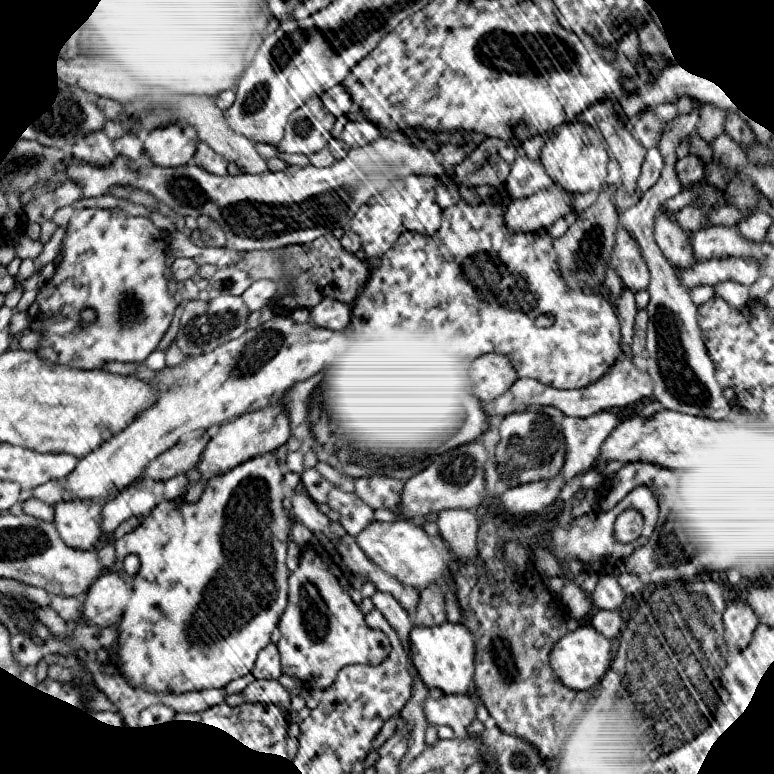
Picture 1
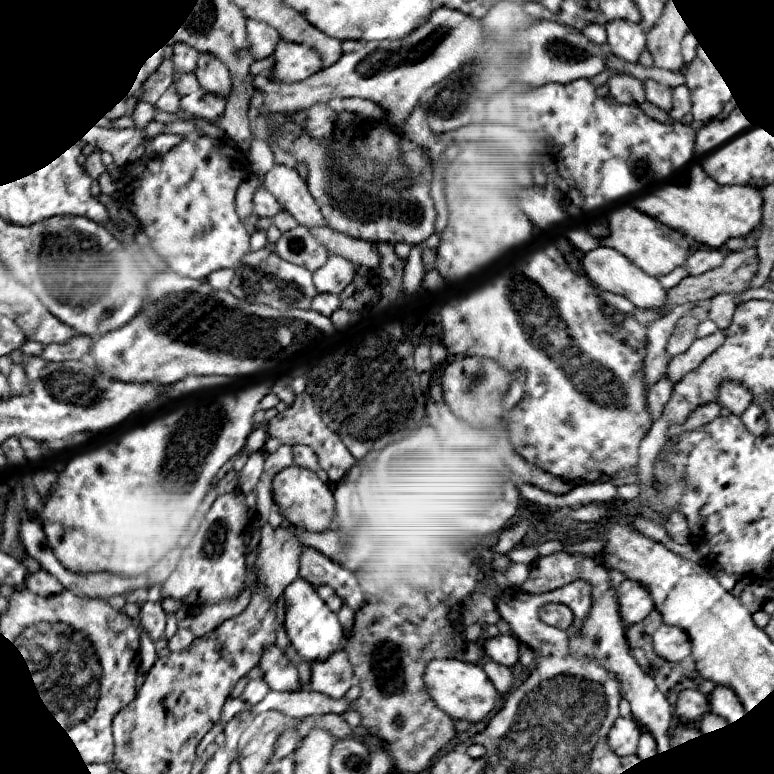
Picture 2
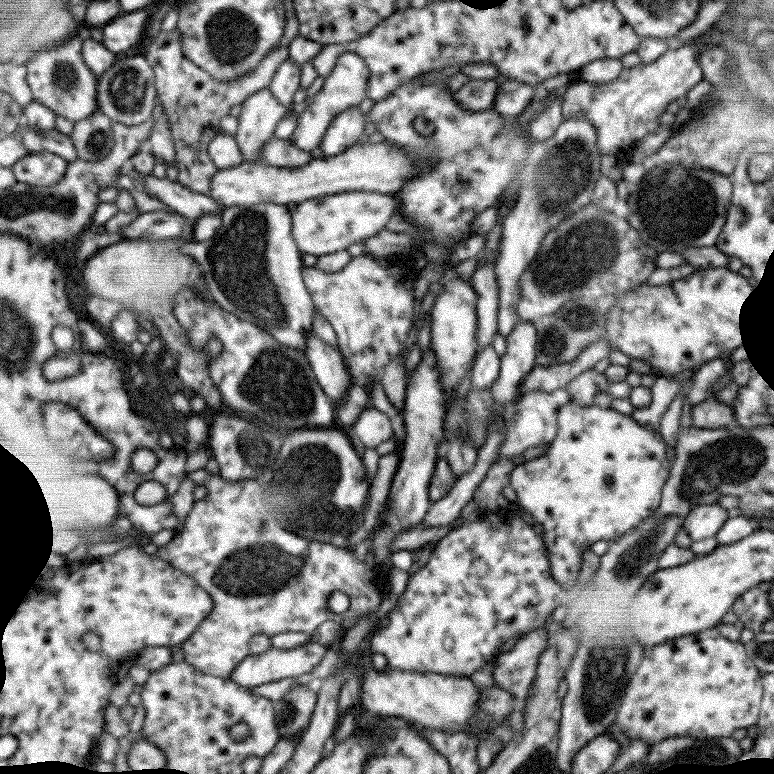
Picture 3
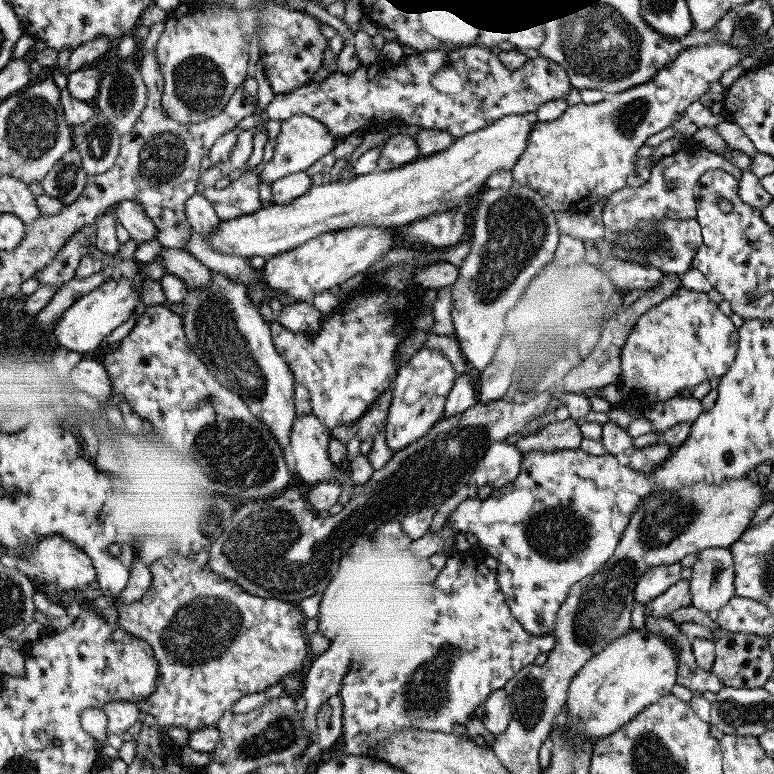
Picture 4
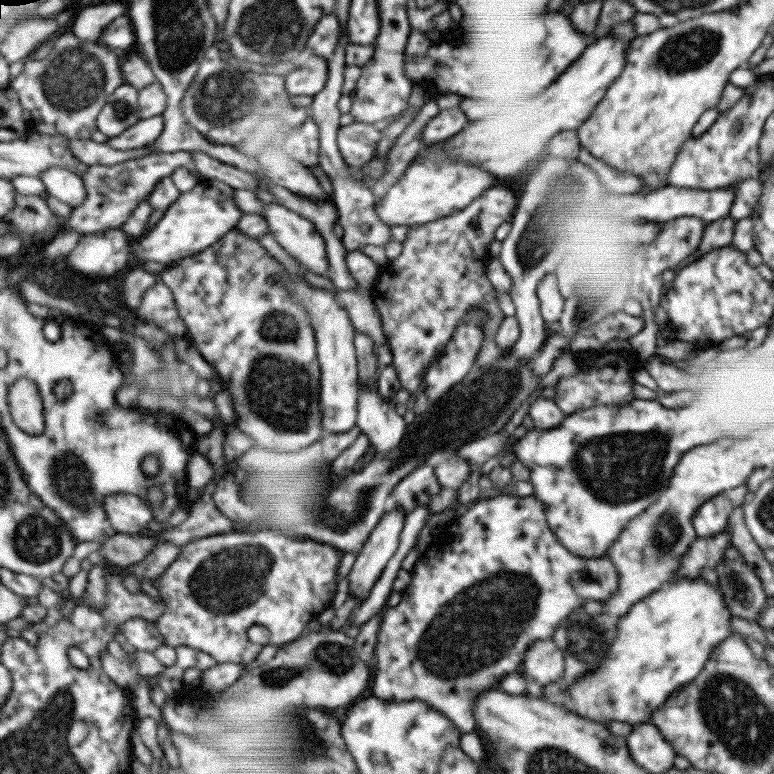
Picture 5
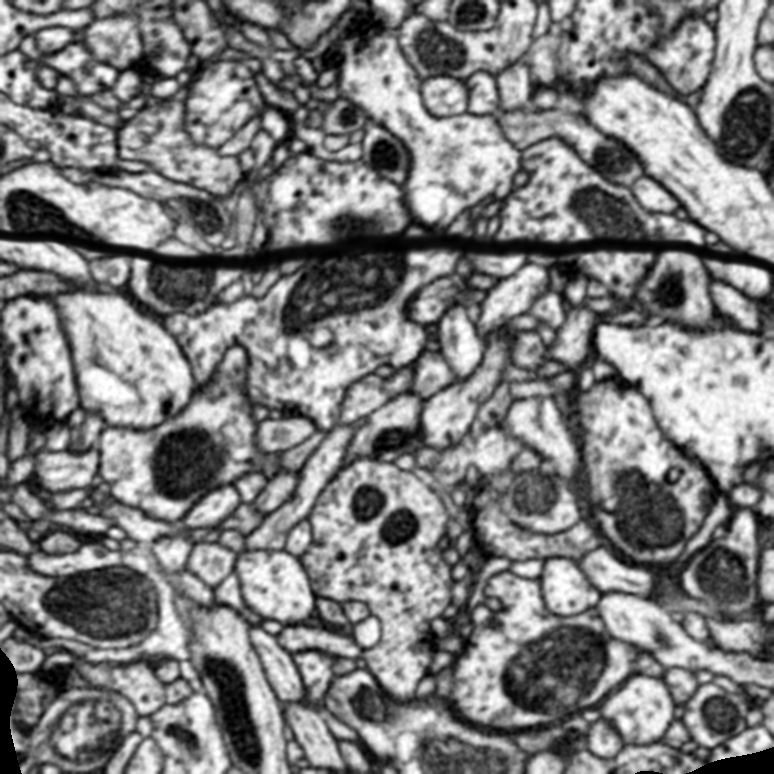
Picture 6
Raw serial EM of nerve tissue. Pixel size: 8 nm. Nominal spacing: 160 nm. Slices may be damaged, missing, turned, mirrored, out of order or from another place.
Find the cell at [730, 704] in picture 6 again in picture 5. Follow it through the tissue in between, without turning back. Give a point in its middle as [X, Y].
[7, 605]

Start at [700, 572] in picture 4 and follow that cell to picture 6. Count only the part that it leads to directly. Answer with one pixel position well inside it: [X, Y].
[465, 14]

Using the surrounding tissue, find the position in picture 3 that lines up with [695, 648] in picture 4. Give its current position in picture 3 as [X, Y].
[739, 589]

